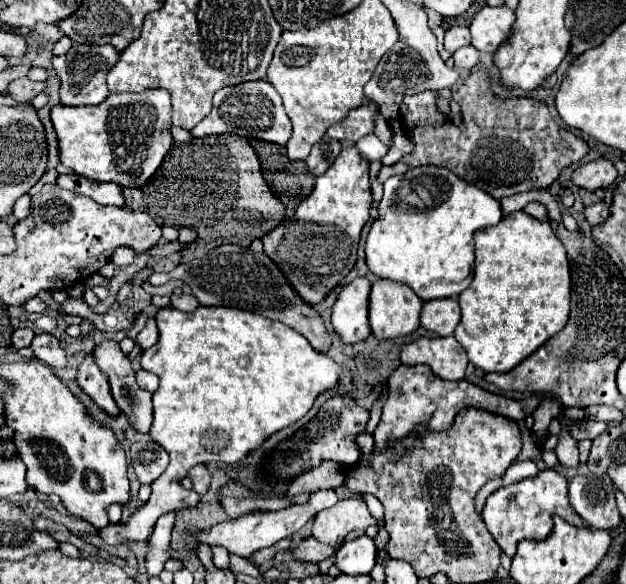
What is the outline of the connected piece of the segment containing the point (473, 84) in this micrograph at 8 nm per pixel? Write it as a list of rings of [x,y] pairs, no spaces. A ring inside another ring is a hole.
[[[473,71],[471,77],[453,93],[453,99],[459,103],[463,113],[459,126],[454,125],[437,107],[437,99],[447,99],[447,95],[451,95],[451,91],[424,91],[405,96],[400,105],[401,121],[405,125],[403,132],[413,140],[415,149],[395,165],[383,165],[377,175],[379,183],[385,183],[391,175],[405,173],[411,167],[433,163],[447,167],[457,177],[473,183],[495,199],[503,199],[523,191],[547,189],[565,167],[575,165],[589,153],[589,147],[581,137],[561,129],[553,121],[545,103],[535,99],[529,99],[527,103],[527,99],[515,97],[507,107],[503,99],[491,95],[485,71]],[[497,111],[505,115],[505,123],[497,123]]]

